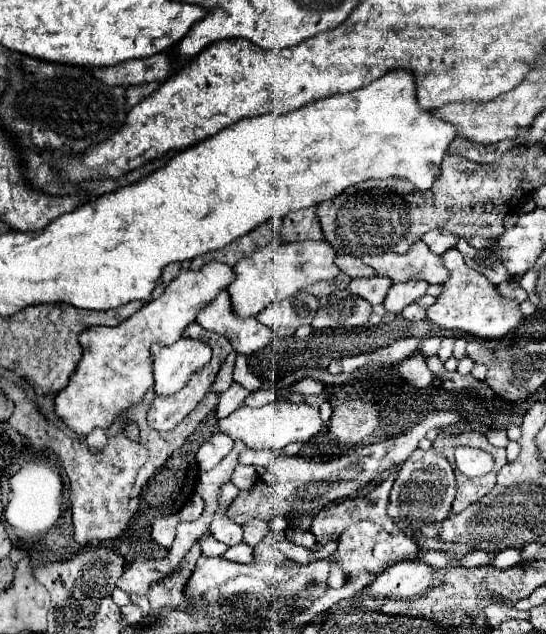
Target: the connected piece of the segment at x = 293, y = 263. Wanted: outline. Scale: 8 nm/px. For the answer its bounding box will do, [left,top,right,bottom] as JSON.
[227,241,339,317]

